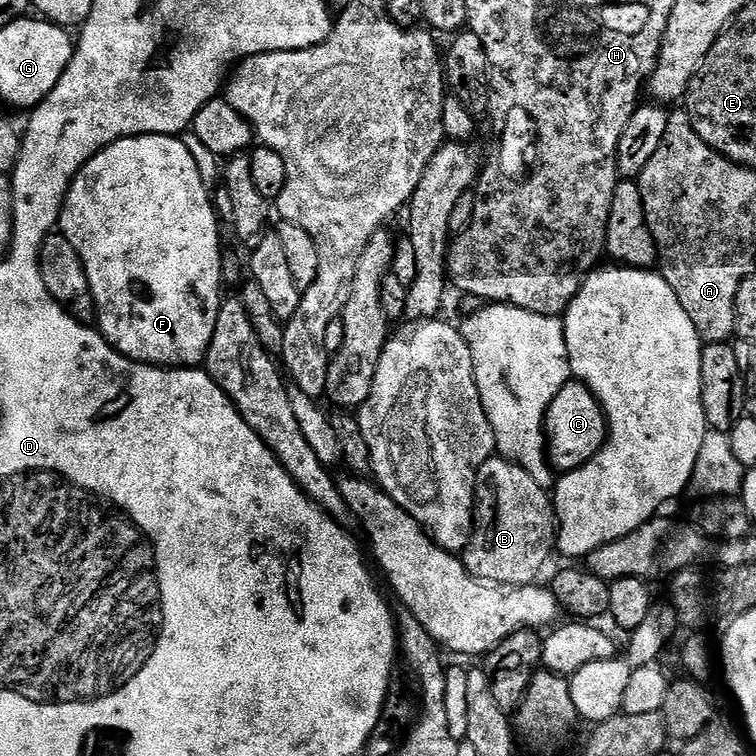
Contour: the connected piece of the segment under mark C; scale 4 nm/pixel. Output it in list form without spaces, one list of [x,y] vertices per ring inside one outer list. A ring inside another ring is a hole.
[[[569,382],[558,390],[544,415],[544,439],[548,462],[560,474],[573,472],[598,454],[608,439],[608,421],[604,419],[604,412],[588,387],[579,382]]]

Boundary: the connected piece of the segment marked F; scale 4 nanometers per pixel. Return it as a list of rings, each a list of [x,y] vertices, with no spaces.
[[[125,136],[103,148],[98,155],[90,158],[86,166],[72,180],[70,190],[64,199],[64,209],[58,225],[59,235],[68,239],[70,246],[78,250],[82,266],[86,266],[86,278],[90,278],[90,290],[96,303],[98,331],[117,352],[137,360],[139,364],[154,364],[161,368],[194,368],[203,365],[208,354],[210,338],[214,338],[214,326],[218,322],[218,310],[222,303],[222,251],[220,252],[221,221],[214,203],[213,193],[202,182],[194,157],[174,136]]]

